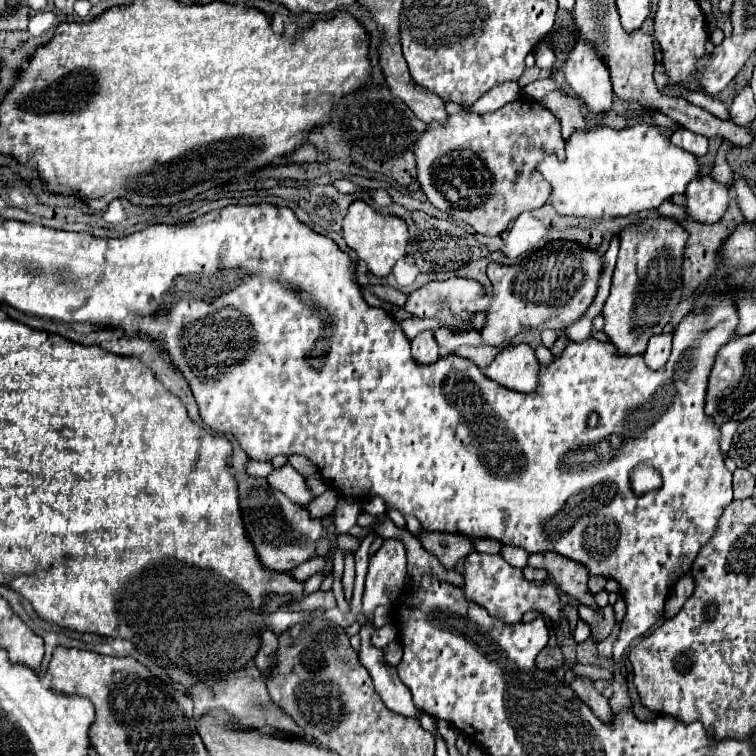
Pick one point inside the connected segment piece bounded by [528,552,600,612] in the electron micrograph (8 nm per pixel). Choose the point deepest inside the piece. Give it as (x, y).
(571, 577)

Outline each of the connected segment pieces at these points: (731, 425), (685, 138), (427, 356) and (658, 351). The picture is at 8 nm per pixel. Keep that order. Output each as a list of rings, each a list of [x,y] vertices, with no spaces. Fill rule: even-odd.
[[[726,422],[726,424],[722,426],[722,440],[720,440],[720,450],[722,450],[724,454],[726,454],[726,452],[728,452],[730,449],[732,436],[734,436],[734,432],[736,432],[738,424],[740,424],[740,422]]]
[[[676,130],[672,136],[670,136],[670,142],[690,154],[694,154],[696,158],[702,158],[706,152],[708,152],[708,138],[706,136],[700,136],[700,134],[694,134],[690,130]]]
[[[430,330],[420,332],[414,340],[412,340],[412,358],[418,364],[432,364],[440,358],[438,354],[438,344],[434,340],[434,334]]]
[[[658,334],[648,340],[648,346],[642,358],[650,370],[658,370],[666,364],[670,356],[670,344],[672,344],[672,334]]]

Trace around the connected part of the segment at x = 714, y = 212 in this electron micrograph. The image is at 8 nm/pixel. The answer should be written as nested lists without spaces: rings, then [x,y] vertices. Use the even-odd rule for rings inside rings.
[[[710,174],[692,180],[686,188],[688,216],[696,222],[714,224],[728,208],[728,188]]]

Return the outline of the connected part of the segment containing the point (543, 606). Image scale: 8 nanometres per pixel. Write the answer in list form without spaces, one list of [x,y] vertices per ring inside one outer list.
[[[472,552],[464,558],[462,566],[464,586],[462,592],[466,600],[472,600],[488,610],[488,614],[504,624],[516,624],[530,610],[544,614],[548,624],[558,626],[560,620],[560,596],[556,586],[546,578],[544,582],[530,582],[524,578],[520,568],[510,566],[500,554],[480,554]]]

